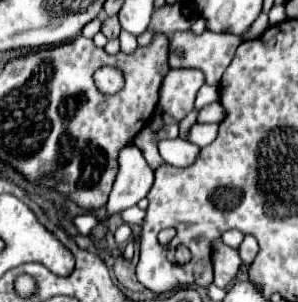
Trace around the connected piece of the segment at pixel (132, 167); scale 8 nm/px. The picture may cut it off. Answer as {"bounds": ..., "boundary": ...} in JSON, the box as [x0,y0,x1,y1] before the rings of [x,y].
{"bounds":[107,145,153,217],"boundary":[[[135,145],[121,149],[119,173],[107,201],[107,217],[137,205],[153,187],[153,169]]]}

